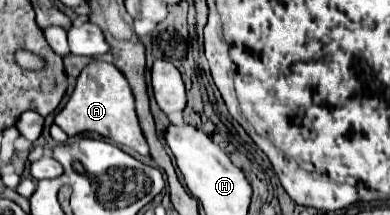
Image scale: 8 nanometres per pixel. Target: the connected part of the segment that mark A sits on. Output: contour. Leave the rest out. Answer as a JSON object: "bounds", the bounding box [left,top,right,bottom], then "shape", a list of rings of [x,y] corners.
{"bounds":[55,61,149,155],"shape":[[[91,61],[81,75],[77,77],[77,87],[67,101],[67,105],[57,113],[55,123],[69,135],[81,135],[81,133],[97,133],[103,139],[109,139],[111,143],[137,151],[139,155],[149,155],[147,139],[141,131],[137,113],[135,113],[135,97],[133,91],[125,79],[125,75],[113,65],[105,61]]]}

